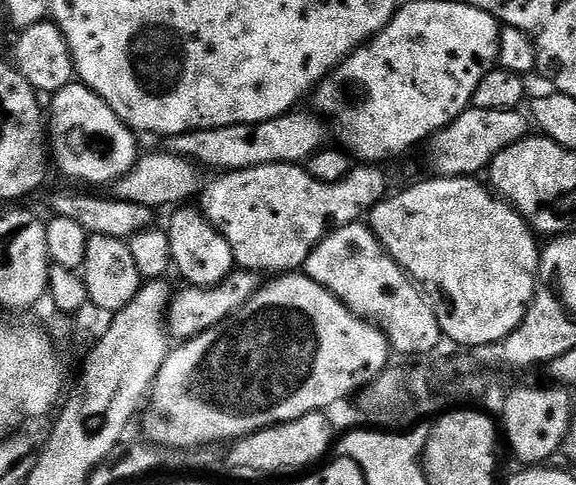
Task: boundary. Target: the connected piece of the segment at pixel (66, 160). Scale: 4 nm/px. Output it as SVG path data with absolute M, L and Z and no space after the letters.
M80 81L68 84L64 89L53 92L48 107L48 147L52 152L52 159L58 162L58 167L70 179L78 183L91 183L91 188L109 188L124 178L134 168L140 158L138 151L139 136L127 127L126 122L99 97L95 91L88 89Z

